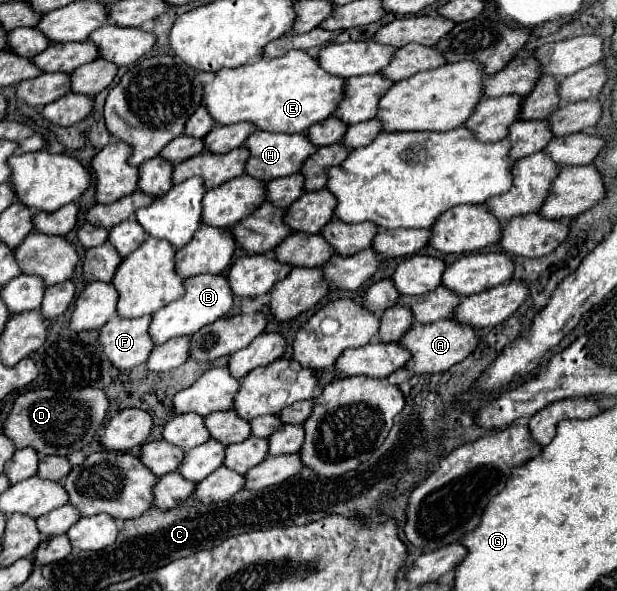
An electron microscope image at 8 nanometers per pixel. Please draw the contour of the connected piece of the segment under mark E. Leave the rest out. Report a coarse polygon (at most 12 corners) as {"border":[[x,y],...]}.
{"border":[[306,51],[220,69],[202,105],[218,125],[304,133],[342,77]]}

